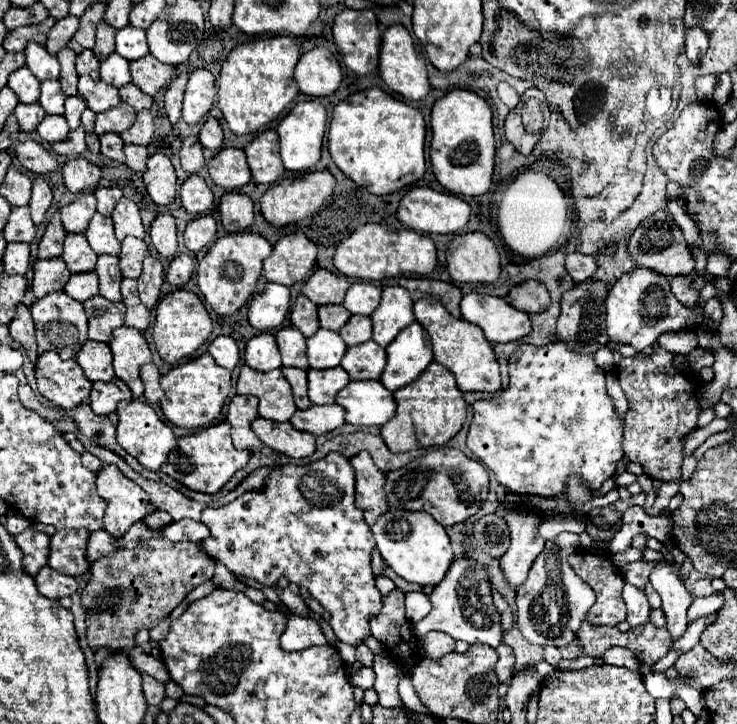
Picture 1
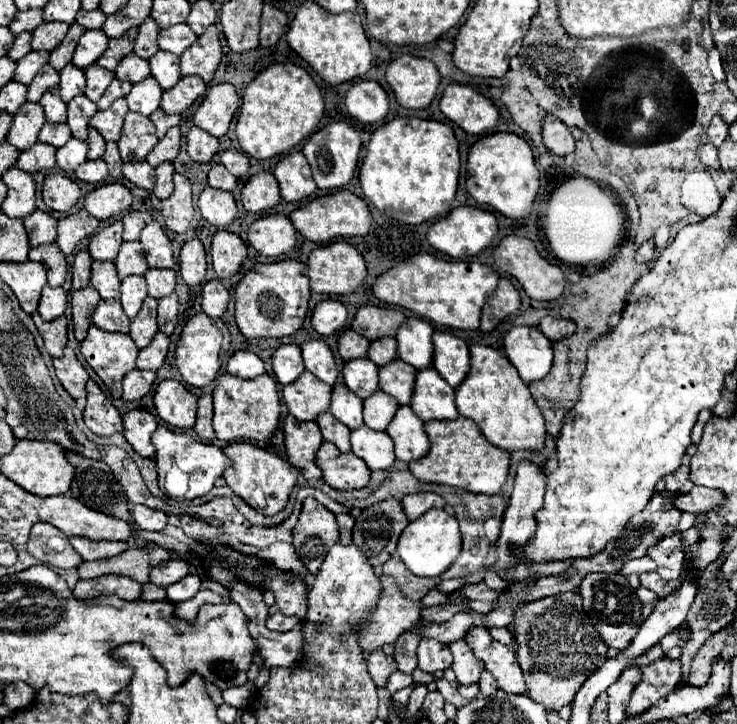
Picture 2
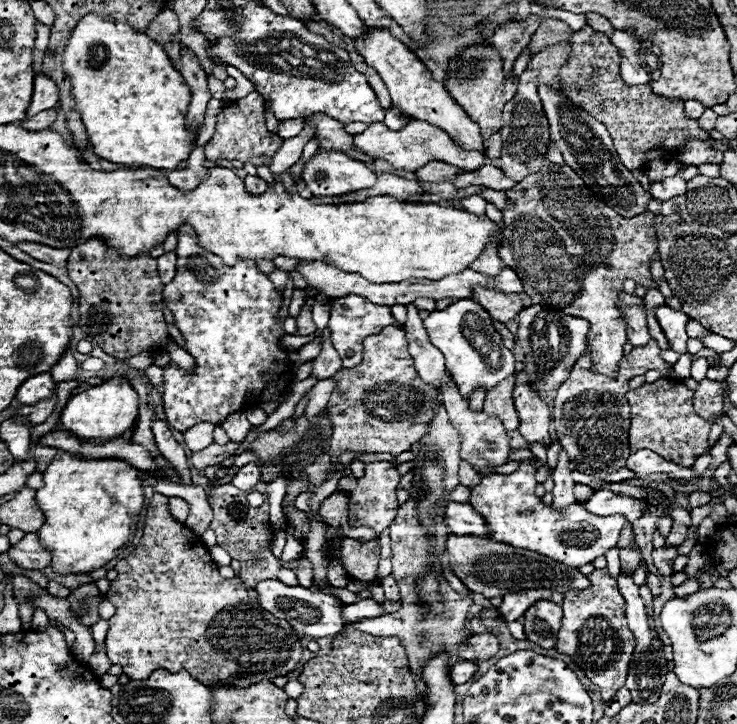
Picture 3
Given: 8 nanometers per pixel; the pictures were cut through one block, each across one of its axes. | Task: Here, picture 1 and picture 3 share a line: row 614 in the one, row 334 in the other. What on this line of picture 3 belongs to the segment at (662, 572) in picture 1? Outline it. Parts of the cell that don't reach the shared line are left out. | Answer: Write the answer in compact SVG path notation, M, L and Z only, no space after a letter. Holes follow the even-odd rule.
M660 306L656 308L656 320L660 322L672 350L676 350L678 354L686 352L686 322L688 316L680 310L672 310L670 306Z

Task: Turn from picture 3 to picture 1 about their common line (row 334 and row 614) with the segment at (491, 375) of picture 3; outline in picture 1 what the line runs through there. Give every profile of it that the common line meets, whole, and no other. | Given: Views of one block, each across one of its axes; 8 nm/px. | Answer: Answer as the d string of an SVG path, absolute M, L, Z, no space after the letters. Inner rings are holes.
M462 556L462 558L452 560L444 580L430 594L430 600L432 600L432 612L414 624L414 634L418 638L426 636L432 630L440 630L440 632L450 634L454 640L464 640L468 644L482 642L496 648L502 642L500 612L496 610L492 602L490 574L486 566L476 562L472 556ZM460 588L464 588L464 608L462 608Z

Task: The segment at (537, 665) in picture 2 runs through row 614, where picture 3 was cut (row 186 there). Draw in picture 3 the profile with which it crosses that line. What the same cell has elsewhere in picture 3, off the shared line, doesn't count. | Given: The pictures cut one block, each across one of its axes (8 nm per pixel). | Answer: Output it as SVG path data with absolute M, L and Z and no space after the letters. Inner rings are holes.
M544 160L540 172L518 182L514 188L506 190L508 206L504 214L504 230L500 236L498 254L508 268L512 268L522 284L524 292L534 304L544 304L546 308L556 308L564 314L572 314L590 322L588 342L594 360L594 372L604 376L614 376L622 356L622 346L626 344L626 324L618 316L616 300L622 292L622 282L626 278L636 280L642 286L656 286L650 276L650 258L656 252L658 238L654 232L654 214L644 212L634 218L622 218L610 206L594 196L594 192L584 184L584 180L566 164L552 164Z

